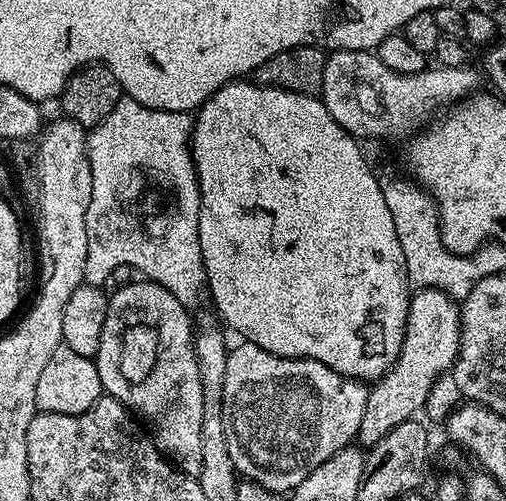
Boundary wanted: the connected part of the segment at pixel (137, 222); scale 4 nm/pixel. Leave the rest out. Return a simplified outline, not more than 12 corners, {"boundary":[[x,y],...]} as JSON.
{"boundary":[[123,97],[88,132],[85,282],[207,291],[194,116]]}

